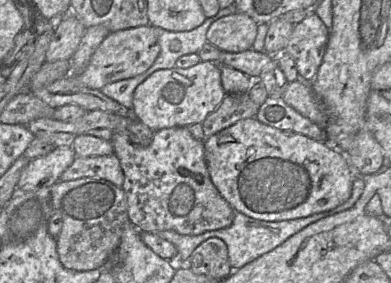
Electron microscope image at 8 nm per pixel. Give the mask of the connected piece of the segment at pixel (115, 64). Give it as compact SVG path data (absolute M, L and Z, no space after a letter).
M151 24L110 32L92 54L87 67L74 77L83 86L100 90L107 84L145 72L155 62L159 53L158 36Z

